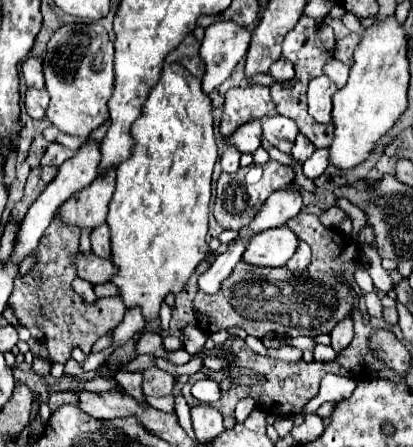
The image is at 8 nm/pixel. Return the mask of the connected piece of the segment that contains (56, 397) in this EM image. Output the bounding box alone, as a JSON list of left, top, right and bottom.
[48,386,78,412]

